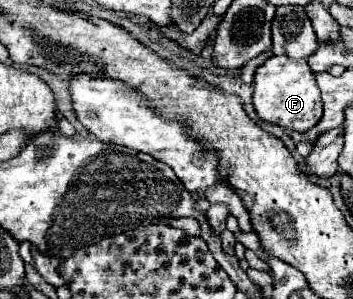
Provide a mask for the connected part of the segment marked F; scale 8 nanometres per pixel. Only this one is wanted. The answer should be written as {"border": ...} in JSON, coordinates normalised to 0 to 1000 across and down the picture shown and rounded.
{"border":[[[776,184],[754,197],[720,244],[714,344],[720,344],[720,371],[742,405],[850,445],[884,431],[912,391],[912,338],[895,284],[895,251],[861,197],[839,204],[799,184]]]}

